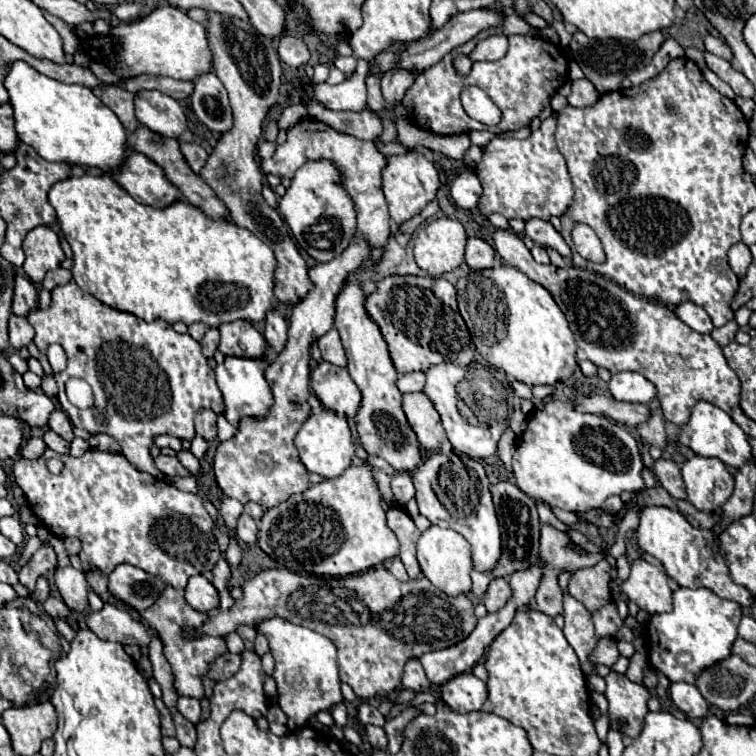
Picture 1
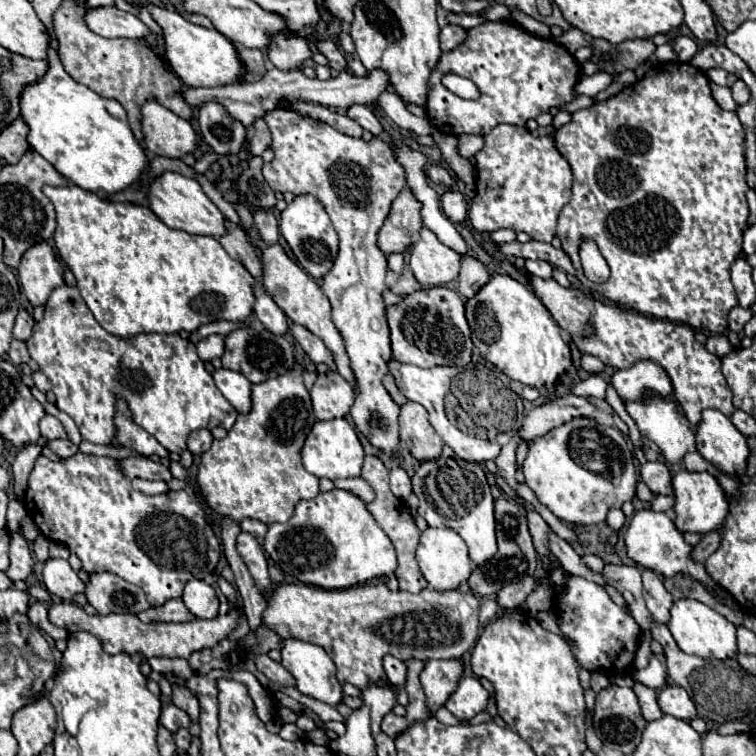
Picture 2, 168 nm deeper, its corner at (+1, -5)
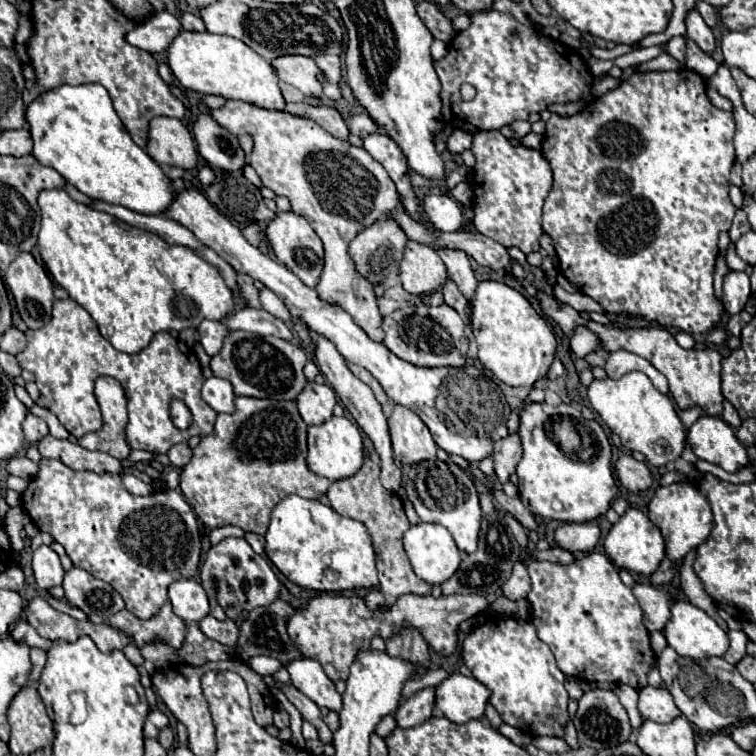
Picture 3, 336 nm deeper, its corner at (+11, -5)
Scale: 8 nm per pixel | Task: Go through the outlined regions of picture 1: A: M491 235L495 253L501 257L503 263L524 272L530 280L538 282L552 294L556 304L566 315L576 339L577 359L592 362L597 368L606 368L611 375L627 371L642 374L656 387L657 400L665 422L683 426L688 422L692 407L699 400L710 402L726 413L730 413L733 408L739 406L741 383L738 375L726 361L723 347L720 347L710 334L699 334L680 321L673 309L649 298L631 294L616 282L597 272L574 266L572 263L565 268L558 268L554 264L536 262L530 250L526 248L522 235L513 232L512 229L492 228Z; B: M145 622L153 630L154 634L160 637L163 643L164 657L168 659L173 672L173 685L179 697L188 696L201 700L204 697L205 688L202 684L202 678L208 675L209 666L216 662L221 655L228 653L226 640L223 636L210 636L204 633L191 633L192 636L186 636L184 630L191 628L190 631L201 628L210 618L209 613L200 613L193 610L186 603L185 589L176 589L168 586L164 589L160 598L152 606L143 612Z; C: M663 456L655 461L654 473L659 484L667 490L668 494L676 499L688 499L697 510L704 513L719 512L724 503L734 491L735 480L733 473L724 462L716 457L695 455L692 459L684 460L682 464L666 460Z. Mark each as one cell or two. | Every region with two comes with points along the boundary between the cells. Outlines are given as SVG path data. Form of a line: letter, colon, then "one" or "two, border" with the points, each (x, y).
A: one
B: one
C: two, border (681, 464), (680, 473), (687, 498)

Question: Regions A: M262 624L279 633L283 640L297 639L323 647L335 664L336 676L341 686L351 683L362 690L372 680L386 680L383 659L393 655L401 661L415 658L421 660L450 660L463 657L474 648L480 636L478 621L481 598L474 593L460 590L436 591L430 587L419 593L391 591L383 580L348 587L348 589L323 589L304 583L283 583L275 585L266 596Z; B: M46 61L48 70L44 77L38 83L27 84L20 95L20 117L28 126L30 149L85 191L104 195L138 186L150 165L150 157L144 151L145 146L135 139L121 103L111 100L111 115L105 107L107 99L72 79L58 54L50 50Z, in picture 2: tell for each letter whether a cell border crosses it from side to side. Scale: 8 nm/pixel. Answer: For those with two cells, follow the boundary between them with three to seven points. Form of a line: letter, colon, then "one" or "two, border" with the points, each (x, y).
A: one
B: one

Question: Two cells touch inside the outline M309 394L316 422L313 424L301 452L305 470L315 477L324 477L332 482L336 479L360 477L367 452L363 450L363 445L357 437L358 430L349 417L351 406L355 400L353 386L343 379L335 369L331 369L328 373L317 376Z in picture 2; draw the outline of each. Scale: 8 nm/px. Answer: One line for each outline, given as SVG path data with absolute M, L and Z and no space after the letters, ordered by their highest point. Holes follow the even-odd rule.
M335 369L318 375L309 394L316 420L330 421L350 416L355 391L353 386L343 379Z
M350 417L331 419L330 421L316 420L301 452L305 470L315 477L324 477L332 482L336 479L360 477L367 452L363 450L357 432Z

